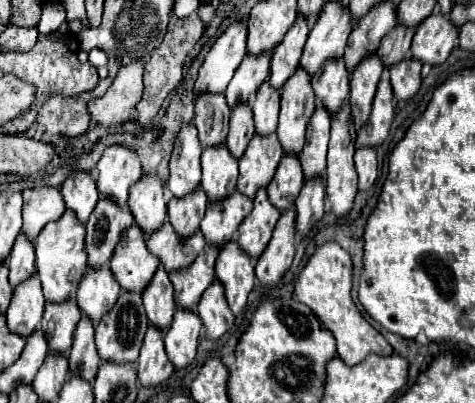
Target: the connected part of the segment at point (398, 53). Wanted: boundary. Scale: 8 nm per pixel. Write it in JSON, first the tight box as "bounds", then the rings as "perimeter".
{"bounds":[378,26,416,68],"perimeter":[[[396,26],[390,32],[390,36],[386,36],[386,40],[382,40],[382,48],[378,48],[378,58],[382,60],[384,68],[390,68],[390,66],[406,60],[414,32],[416,32],[414,28]]]}

